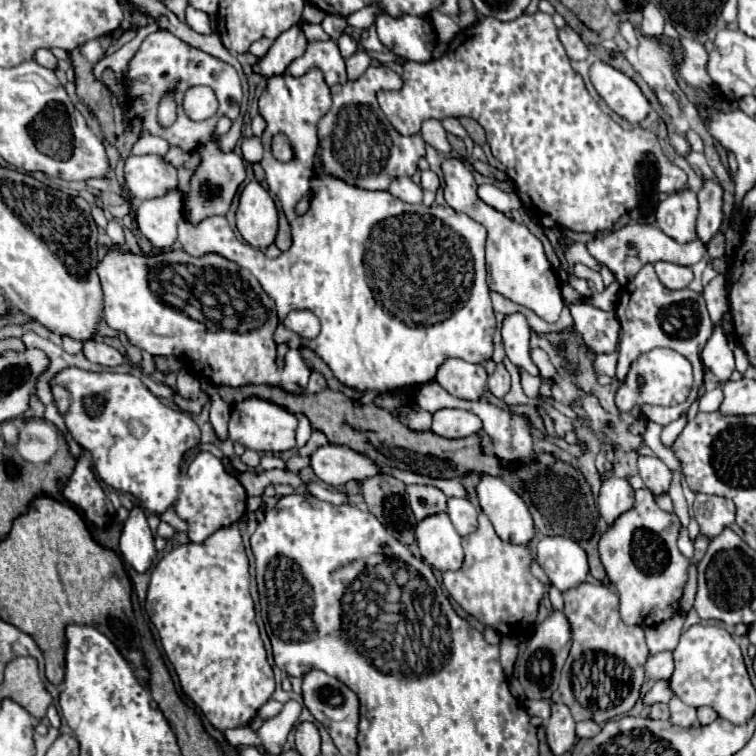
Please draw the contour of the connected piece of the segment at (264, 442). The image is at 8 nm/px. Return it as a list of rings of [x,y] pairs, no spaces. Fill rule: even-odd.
[[[248,397],[232,405],[232,417],[228,423],[228,431],[230,431],[230,439],[236,443],[242,443],[246,449],[278,453],[278,451],[296,447],[296,439],[294,439],[296,425],[298,425],[298,417],[292,415],[290,411],[284,411],[284,407],[272,401],[260,399],[260,397]]]

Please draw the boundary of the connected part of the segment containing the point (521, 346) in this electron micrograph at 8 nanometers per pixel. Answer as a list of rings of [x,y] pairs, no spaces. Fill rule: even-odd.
[[[514,313],[508,315],[502,323],[502,341],[506,347],[506,355],[508,359],[520,367],[522,371],[530,373],[530,375],[538,376],[540,374],[538,367],[532,363],[530,359],[530,325],[526,323],[526,317],[522,313]]]

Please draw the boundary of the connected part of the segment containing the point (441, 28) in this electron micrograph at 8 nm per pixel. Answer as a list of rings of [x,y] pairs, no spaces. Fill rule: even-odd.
[[[434,11],[434,13],[430,15],[430,21],[432,21],[432,27],[434,27],[438,39],[444,41],[444,43],[450,43],[452,37],[460,31],[458,23],[456,23],[452,17],[448,17],[448,15],[440,13],[440,11]]]

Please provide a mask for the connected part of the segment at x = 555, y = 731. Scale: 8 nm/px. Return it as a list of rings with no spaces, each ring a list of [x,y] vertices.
[[[552,703],[552,717],[548,719],[548,725],[546,725],[546,737],[554,755],[564,755],[576,743],[574,725],[576,723],[568,707]]]

